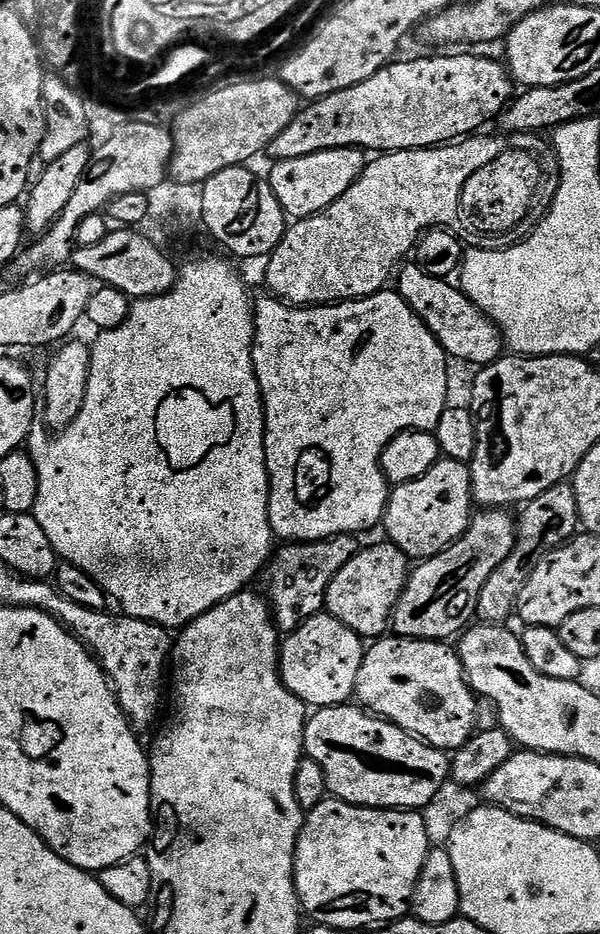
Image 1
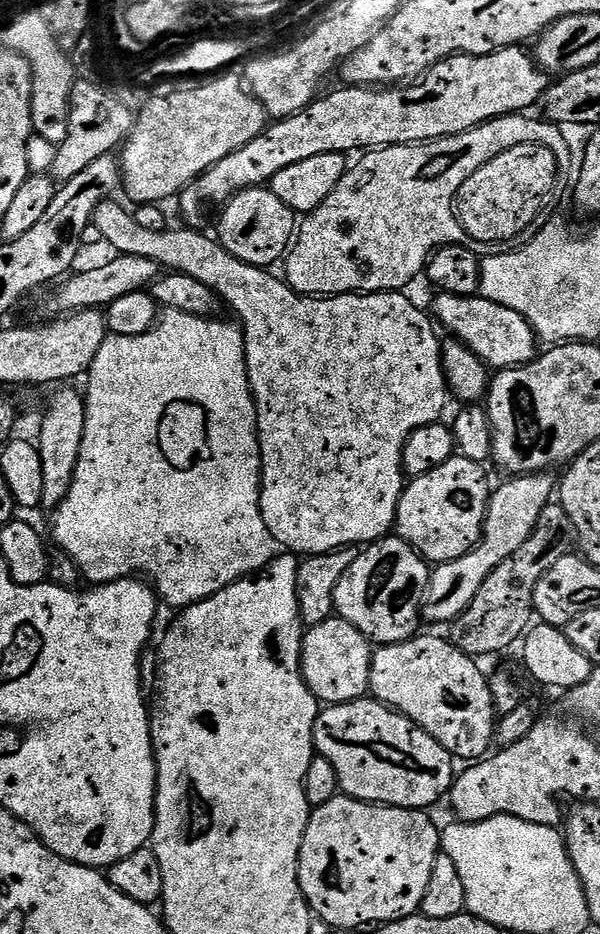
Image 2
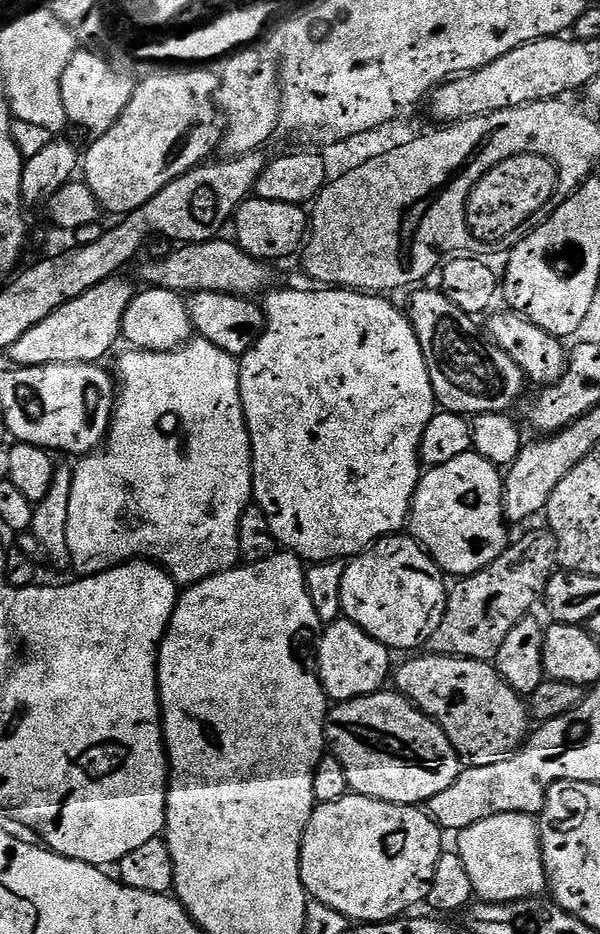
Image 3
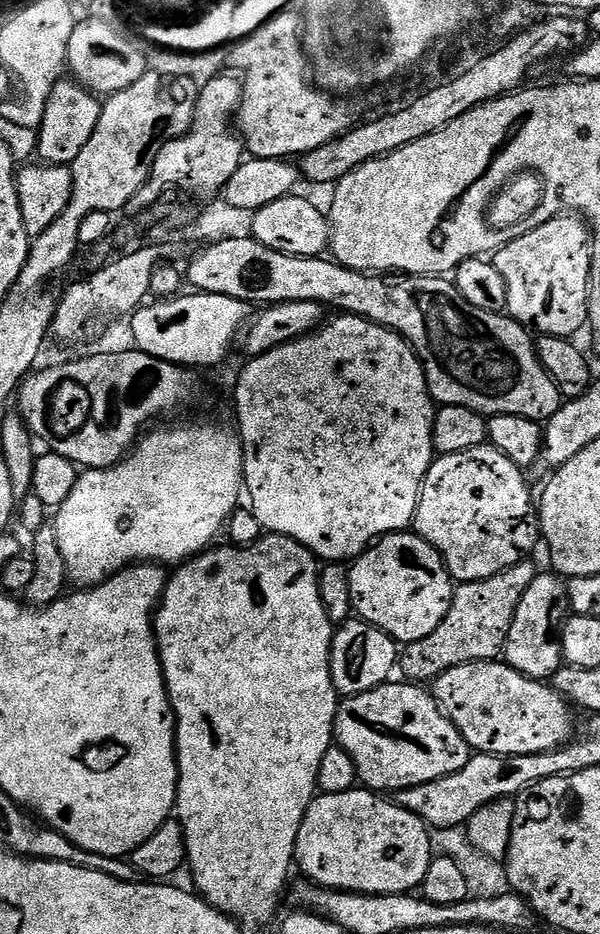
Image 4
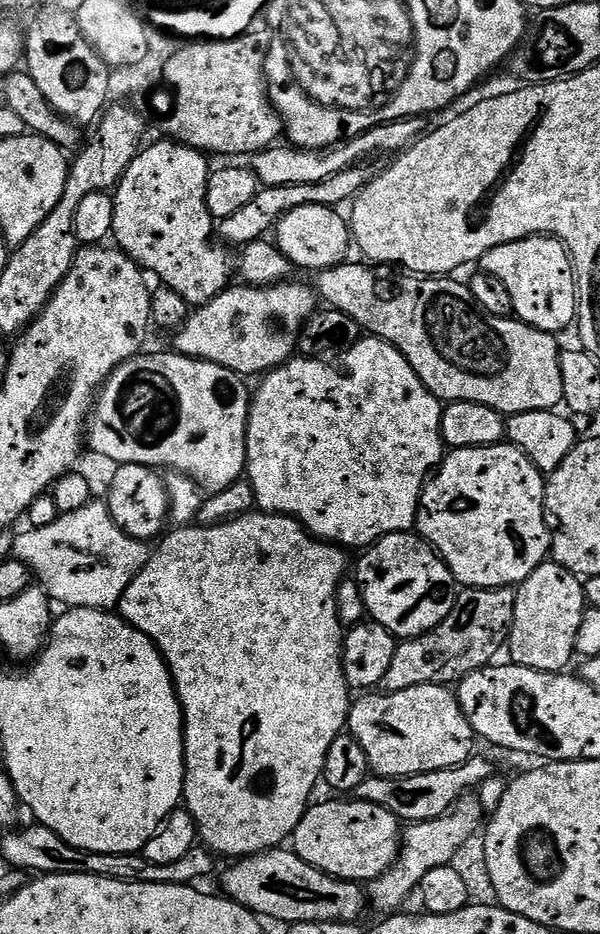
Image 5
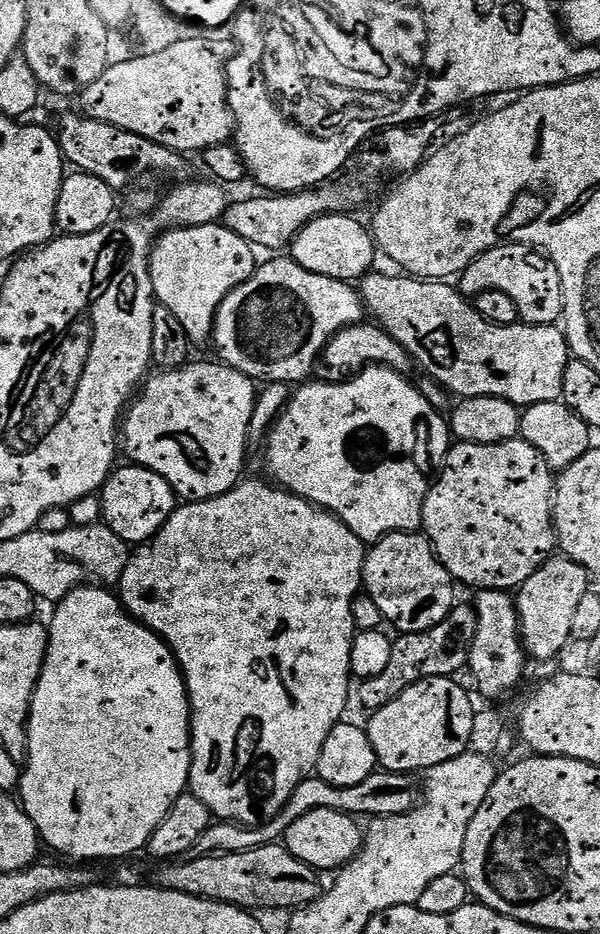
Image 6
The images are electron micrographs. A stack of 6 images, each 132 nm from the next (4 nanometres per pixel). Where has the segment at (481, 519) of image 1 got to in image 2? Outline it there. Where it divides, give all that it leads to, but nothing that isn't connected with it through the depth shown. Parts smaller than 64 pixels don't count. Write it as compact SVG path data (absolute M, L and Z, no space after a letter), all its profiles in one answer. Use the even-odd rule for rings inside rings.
M533 472L531 476L512 476L500 489L491 493L488 512L484 515L484 530L480 540L472 551L454 562L435 565L428 578L428 592L424 595L424 605L420 607L423 623L451 625L474 602L478 590L482 590L482 582L490 578L490 574L506 558L510 558L524 545L526 538L536 528L538 514L553 503L554 493L558 488L555 475L548 472Z

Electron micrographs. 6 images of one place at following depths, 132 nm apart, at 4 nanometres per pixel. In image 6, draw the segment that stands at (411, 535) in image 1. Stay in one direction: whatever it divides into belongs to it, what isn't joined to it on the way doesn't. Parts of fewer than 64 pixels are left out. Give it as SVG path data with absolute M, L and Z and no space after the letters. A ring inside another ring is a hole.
M517 438L515 440L507 440L501 444L453 443L439 472L440 477L434 480L434 483L429 487L427 498L424 499L422 532L423 535L427 536L429 542L431 542L432 548L436 551L436 556L440 560L440 563L444 565L444 569L452 575L453 581L459 582L461 585L463 585L462 583L469 584L470 587L476 588L475 590L519 589L520 585L526 582L526 578L530 578L530 574L537 572L543 566L545 560L553 555L554 549L558 544L556 525L552 523L552 497L554 495L553 468L546 462L546 458L542 458L542 454L538 454L538 450L534 450L534 446L530 446L525 440Z

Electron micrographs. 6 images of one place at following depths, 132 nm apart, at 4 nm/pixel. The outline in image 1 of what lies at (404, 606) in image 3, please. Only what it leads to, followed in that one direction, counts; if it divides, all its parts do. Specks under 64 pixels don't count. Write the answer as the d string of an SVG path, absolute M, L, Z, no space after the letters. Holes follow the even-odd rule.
M383 543L361 547L356 556L350 558L338 574L334 574L334 582L330 582L328 587L327 615L350 626L350 630L357 632L361 638L380 638L389 631L396 604L408 584L409 556L397 544Z

